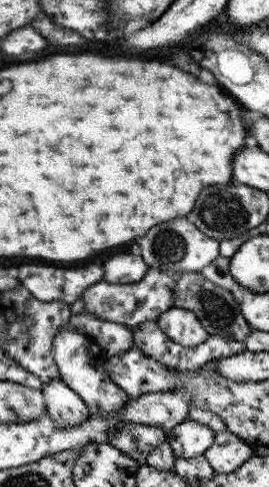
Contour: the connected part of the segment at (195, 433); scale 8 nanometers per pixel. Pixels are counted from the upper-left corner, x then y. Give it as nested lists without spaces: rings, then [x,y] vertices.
[[[189,419],[168,430],[166,438],[171,442],[175,459],[191,458],[203,455],[213,445],[215,430],[207,424]]]

